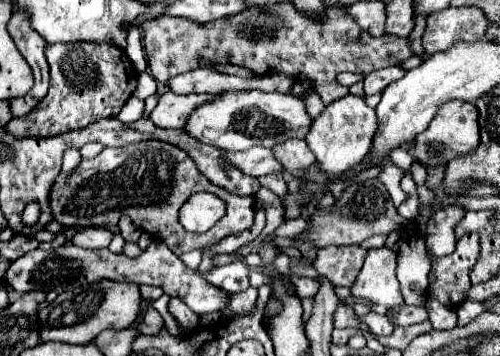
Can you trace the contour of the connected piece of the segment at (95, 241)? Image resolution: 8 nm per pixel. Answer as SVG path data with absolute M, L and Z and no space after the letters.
M88 227L84 231L78 231L72 239L74 245L84 249L107 248L114 237L114 233L106 227Z

